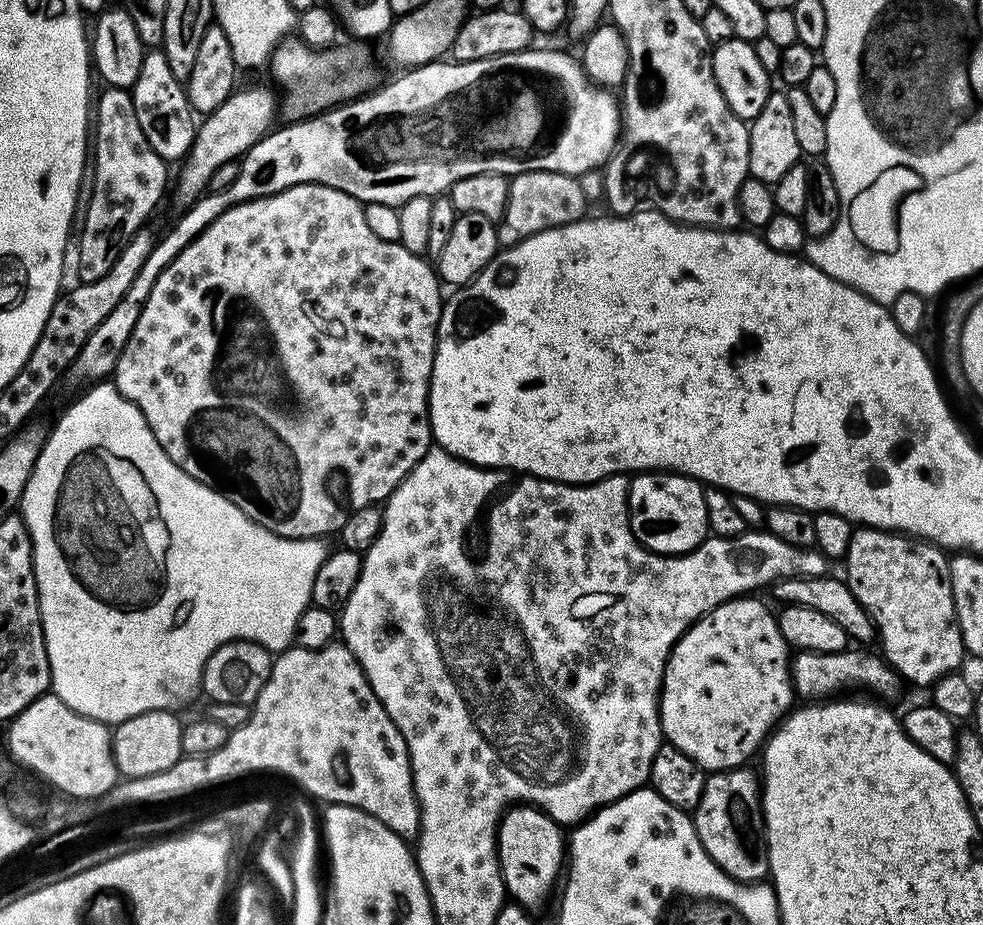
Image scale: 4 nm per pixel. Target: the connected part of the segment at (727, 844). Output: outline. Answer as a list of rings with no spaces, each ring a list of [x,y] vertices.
[[[744,766],[729,768],[723,772],[711,773],[705,779],[702,798],[694,813],[694,823],[706,854],[727,876],[733,876],[741,882],[760,882],[769,875],[768,854],[762,843],[764,821],[761,816],[761,781],[755,771],[747,772],[746,769]]]

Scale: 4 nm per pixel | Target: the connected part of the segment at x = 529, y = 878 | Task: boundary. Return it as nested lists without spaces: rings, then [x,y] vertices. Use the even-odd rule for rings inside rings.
[[[513,806],[500,818],[500,830],[496,833],[500,873],[504,875],[507,895],[525,909],[538,907],[551,894],[556,875],[559,872],[561,875],[566,860],[566,840],[560,837],[560,832],[561,825],[535,806]]]

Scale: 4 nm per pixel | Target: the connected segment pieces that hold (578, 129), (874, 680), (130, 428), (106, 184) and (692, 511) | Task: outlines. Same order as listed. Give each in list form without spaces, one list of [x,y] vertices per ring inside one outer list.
[[[529,46],[522,52],[503,52],[474,62],[422,64],[419,68],[401,71],[401,76],[385,88],[377,87],[351,102],[269,131],[244,153],[238,178],[234,178],[226,190],[205,191],[199,200],[181,211],[184,213],[180,221],[164,237],[161,235],[157,239],[150,250],[150,258],[142,262],[142,270],[138,270],[138,278],[130,284],[122,302],[118,302],[118,306],[106,314],[98,330],[86,338],[86,346],[82,346],[78,358],[66,373],[67,379],[87,385],[103,381],[115,373],[118,358],[134,330],[134,322],[138,322],[138,314],[142,314],[142,306],[146,306],[146,298],[150,298],[150,290],[154,290],[154,282],[158,282],[158,274],[162,274],[162,270],[170,266],[194,238],[201,236],[223,212],[236,204],[273,196],[290,186],[321,184],[342,190],[363,205],[385,204],[399,209],[401,204],[410,202],[410,198],[435,198],[447,193],[454,182],[474,174],[499,172],[511,178],[520,172],[561,172],[580,178],[591,168],[599,169],[613,155],[622,132],[622,112],[617,97],[615,100],[607,87],[594,84],[581,65],[566,53],[547,52],[536,47]]]
[[[847,648],[841,652],[805,652],[797,651],[790,662],[793,691],[804,700],[822,700],[843,686],[862,686],[874,690],[884,698],[896,698],[904,687],[903,679],[881,655],[856,652]]]
[[[100,382],[95,386],[89,387],[81,400],[76,400],[64,413],[60,416],[60,421],[56,424],[53,432],[47,433],[44,449],[40,451],[38,462],[34,466],[34,470],[30,474],[30,482],[26,482],[26,490],[23,498],[20,499],[18,505],[19,511],[22,513],[22,519],[28,528],[28,537],[32,539],[32,569],[36,575],[36,589],[38,590],[38,598],[40,599],[40,617],[42,618],[42,626],[44,627],[44,641],[46,642],[46,654],[50,662],[50,674],[52,675],[51,691],[62,702],[66,702],[66,706],[70,706],[70,710],[74,710],[78,714],[82,714],[91,720],[101,720],[102,723],[109,726],[121,724],[123,720],[128,720],[131,716],[138,714],[146,714],[154,710],[176,710],[179,704],[184,704],[191,698],[195,692],[199,693],[202,688],[204,679],[204,667],[209,658],[214,654],[214,650],[218,650],[223,644],[230,643],[231,640],[253,640],[255,644],[260,644],[263,648],[268,649],[273,654],[279,654],[293,647],[296,638],[296,627],[298,626],[298,618],[312,604],[312,587],[314,586],[314,578],[318,574],[318,570],[322,566],[322,562],[330,555],[330,548],[327,548],[323,539],[314,540],[291,540],[285,536],[274,534],[270,530],[266,530],[258,522],[254,522],[246,514],[242,514],[242,510],[238,510],[238,506],[234,506],[234,502],[230,502],[221,492],[214,488],[207,488],[202,482],[198,482],[194,478],[190,478],[190,474],[183,472],[171,458],[164,453],[162,446],[154,438],[154,434],[150,430],[150,426],[144,420],[144,415],[137,410],[127,398],[117,390],[115,383]]]
[[[105,87],[100,101],[94,104],[94,160],[96,156],[96,177],[92,180],[92,197],[88,200],[88,213],[84,216],[84,229],[80,232],[80,277],[83,283],[89,284],[114,266],[122,250],[134,238],[138,229],[149,223],[148,215],[160,204],[164,196],[164,187],[169,187],[169,165],[146,142],[142,126],[138,126],[138,114],[134,110],[132,93],[127,88]]]
[[[661,470],[633,475],[628,486],[628,521],[634,538],[662,556],[694,551],[710,535],[705,491],[701,481],[683,474]]]

